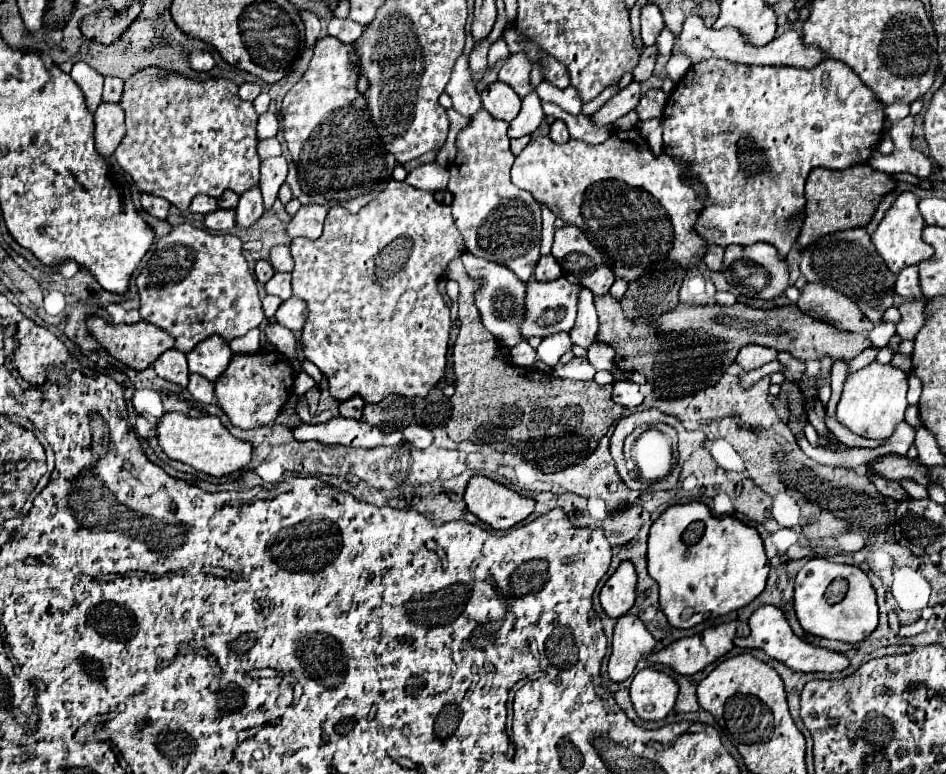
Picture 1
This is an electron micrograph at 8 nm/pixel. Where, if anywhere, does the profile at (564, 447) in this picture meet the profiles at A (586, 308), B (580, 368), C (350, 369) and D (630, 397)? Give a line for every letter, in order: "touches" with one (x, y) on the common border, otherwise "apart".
A: apart
B: touches (571, 378)
C: touches (448, 265)
D: touches (614, 400)

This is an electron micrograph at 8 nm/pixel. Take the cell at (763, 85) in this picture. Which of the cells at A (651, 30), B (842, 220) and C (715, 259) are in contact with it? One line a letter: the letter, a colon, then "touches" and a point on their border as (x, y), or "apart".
A: apart
B: touches (805, 183)
C: touches (716, 245)

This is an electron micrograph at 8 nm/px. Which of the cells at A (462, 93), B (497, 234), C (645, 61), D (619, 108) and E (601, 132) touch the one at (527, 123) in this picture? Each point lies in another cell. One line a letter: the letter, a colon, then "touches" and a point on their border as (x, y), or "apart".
A: apart
B: touches (507, 131)
C: apart
D: apart
E: touches (543, 109)

